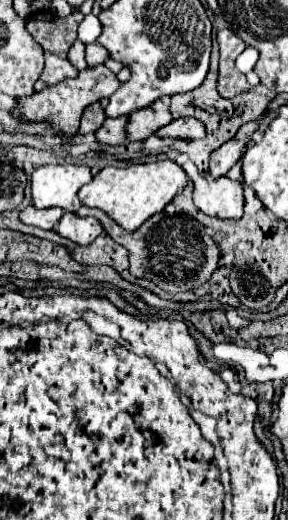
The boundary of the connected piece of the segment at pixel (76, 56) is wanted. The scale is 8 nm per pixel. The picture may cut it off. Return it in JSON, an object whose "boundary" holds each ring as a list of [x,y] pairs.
{"boundary":[[[75,41],[73,47],[69,49],[69,61],[77,67],[77,69],[85,69],[87,61],[85,61],[85,45],[81,41]]]}

